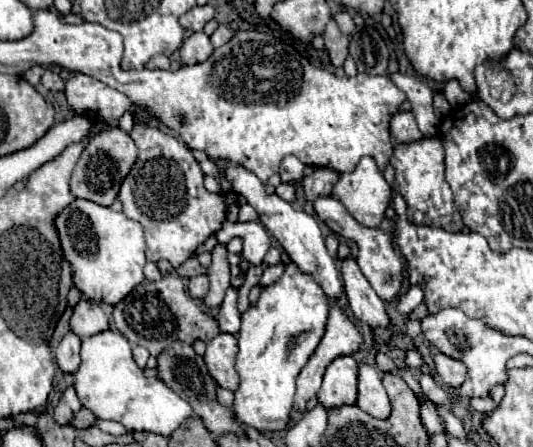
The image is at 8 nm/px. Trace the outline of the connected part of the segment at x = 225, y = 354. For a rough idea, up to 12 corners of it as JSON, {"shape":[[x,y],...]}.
{"shape":[[225,332],[203,354],[213,380],[231,392],[239,386],[237,338]]}

